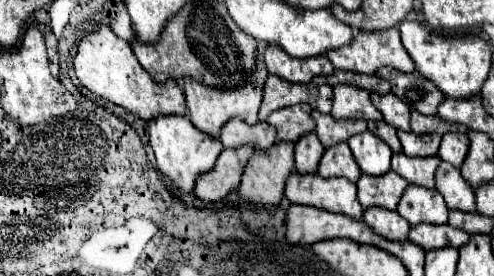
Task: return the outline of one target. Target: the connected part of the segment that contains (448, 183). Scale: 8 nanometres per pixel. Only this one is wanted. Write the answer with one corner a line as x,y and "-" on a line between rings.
442,162
436,170
436,188
444,196
446,206
450,210
460,212
474,212
476,200
474,190
466,184
466,180
460,176
460,170
454,168
448,162

